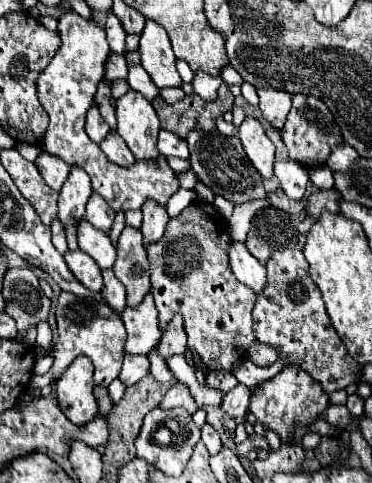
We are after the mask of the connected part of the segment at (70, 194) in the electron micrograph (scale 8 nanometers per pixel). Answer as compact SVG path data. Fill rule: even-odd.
M73 165L65 185L59 191L59 221L67 229L67 243L71 251L79 249L77 237L75 237L75 225L79 219L83 219L85 203L91 193L93 189L91 189L89 175L85 173L85 169Z

